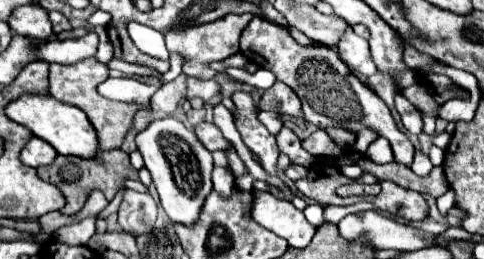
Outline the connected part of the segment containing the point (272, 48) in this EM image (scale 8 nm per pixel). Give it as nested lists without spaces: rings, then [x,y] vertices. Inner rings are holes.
[[[253,17],[249,21],[249,25],[243,29],[241,53],[247,59],[251,59],[255,65],[261,65],[261,67],[273,71],[279,81],[283,81],[297,93],[297,97],[303,103],[305,121],[309,121],[321,129],[323,127],[343,127],[343,129],[349,129],[355,133],[359,133],[367,125],[369,129],[377,131],[381,137],[389,139],[397,163],[403,163],[403,165],[413,163],[413,151],[415,151],[413,143],[407,139],[407,135],[403,131],[399,131],[399,127],[395,125],[383,99],[379,95],[375,95],[369,87],[365,87],[343,65],[343,61],[337,57],[337,53],[333,53],[331,49],[327,49],[323,45],[321,47],[301,47],[301,45],[297,45],[297,41],[293,41],[293,37],[287,33],[285,27],[279,27],[265,19]],[[365,107],[373,107],[367,113],[367,119],[365,119]]]

